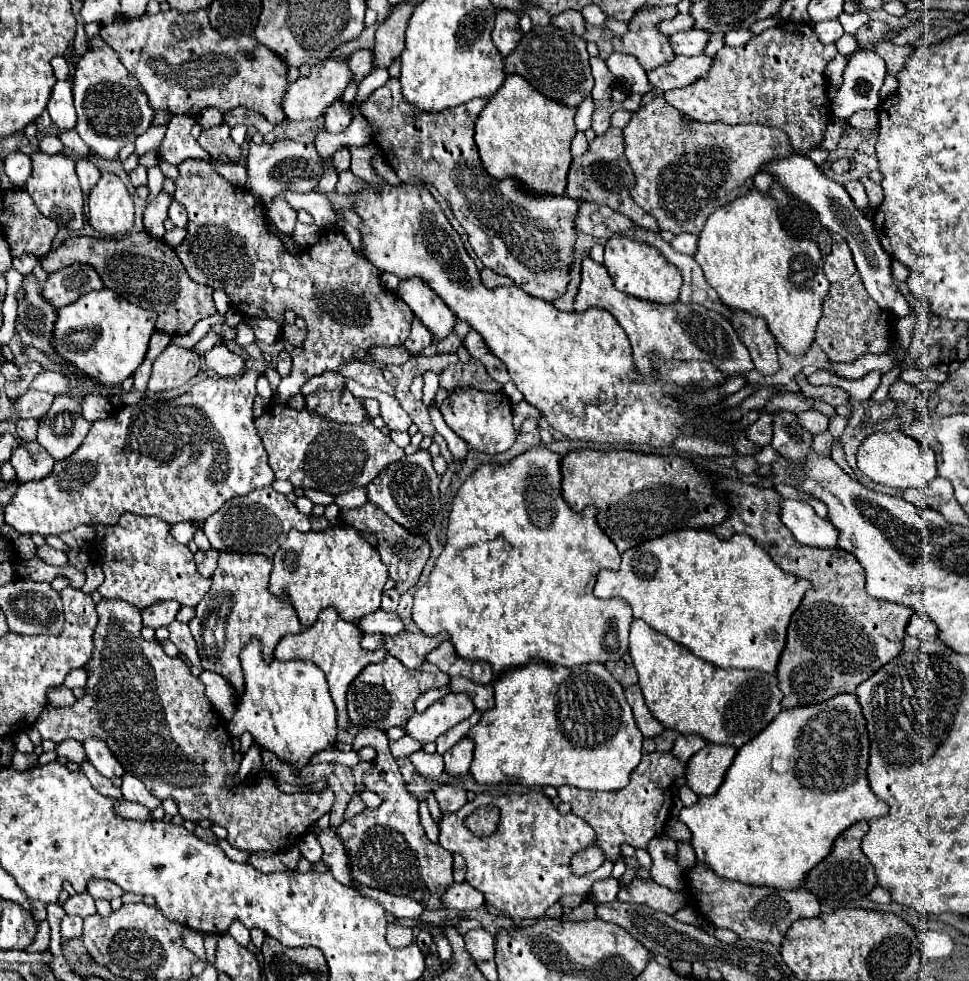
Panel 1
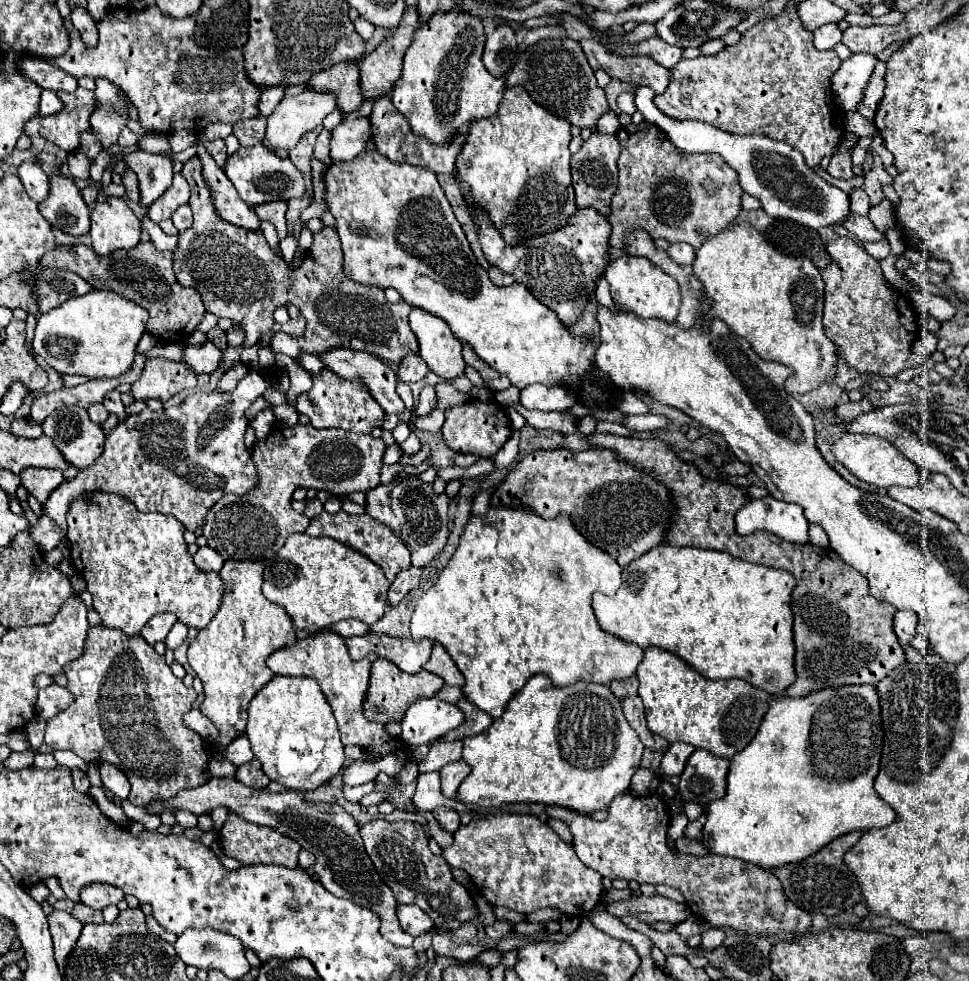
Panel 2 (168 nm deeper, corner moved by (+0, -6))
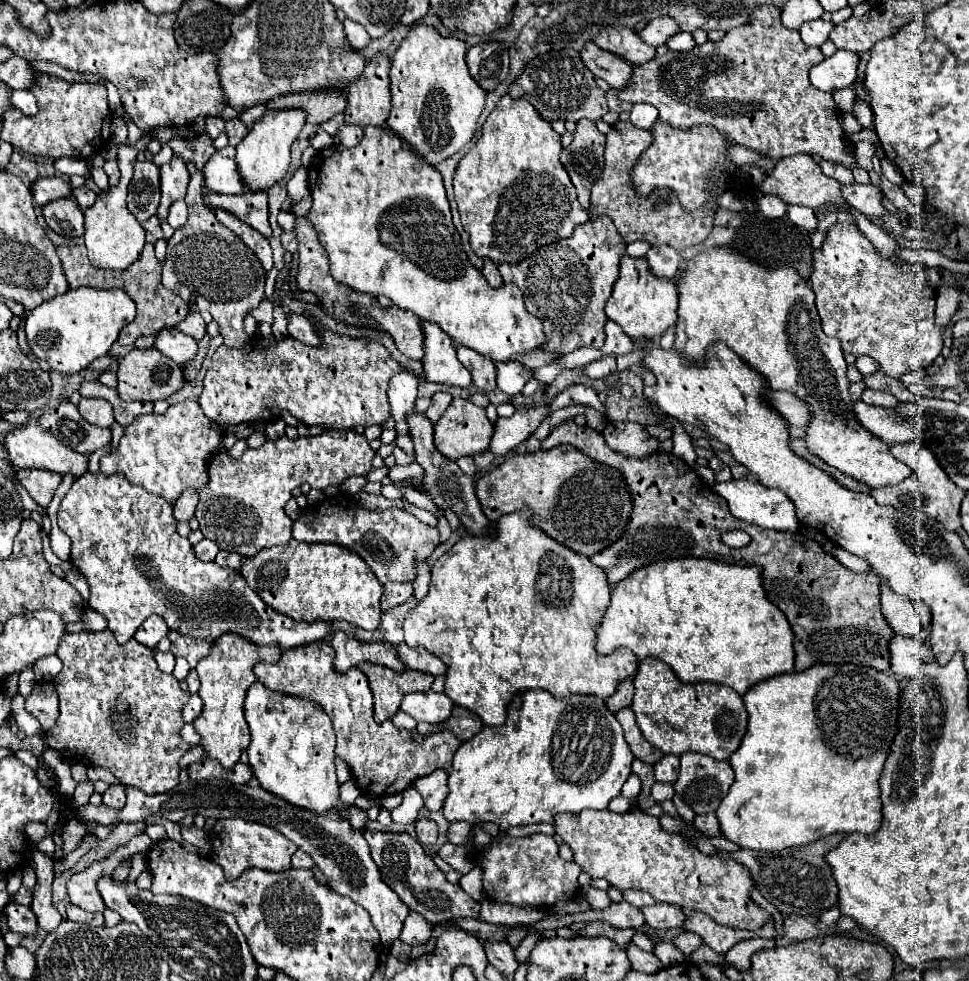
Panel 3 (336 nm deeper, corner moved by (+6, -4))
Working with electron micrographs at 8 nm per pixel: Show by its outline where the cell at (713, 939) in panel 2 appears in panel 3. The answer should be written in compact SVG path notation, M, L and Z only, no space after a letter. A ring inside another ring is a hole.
M680 932L674 938L674 944L684 952L684 956L690 956L696 948L700 948L704 944L704 940L698 934L694 934L694 932Z

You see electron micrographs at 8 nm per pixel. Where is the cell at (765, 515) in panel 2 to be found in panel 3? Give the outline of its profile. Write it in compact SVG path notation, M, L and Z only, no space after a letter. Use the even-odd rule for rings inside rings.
M750 480L718 482L718 484L714 484L714 492L720 494L722 498L726 498L730 512L738 520L762 526L766 530L786 530L786 532L796 532L800 526L798 518L796 518L794 504L790 502L790 498L786 498L786 494L782 494L780 490L762 486L760 482L750 482Z

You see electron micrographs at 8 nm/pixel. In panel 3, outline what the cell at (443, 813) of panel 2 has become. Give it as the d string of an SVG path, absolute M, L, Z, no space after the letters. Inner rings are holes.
M420 818L416 822L416 834L418 834L418 840L426 846L434 844L436 838L438 838L438 824L434 820L428 820L428 818Z

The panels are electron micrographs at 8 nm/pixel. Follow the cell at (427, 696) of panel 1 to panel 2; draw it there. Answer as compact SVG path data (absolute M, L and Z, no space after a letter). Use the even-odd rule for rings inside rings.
M442 686L440 690L438 690L438 694L436 694L440 700L446 700L446 702L452 702L452 704L458 704L458 700L462 700L464 698L464 694L462 694L462 688L458 688L458 686Z

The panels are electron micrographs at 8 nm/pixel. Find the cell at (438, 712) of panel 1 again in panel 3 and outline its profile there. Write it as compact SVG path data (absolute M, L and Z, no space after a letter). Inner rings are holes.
M434 690L428 692L412 692L402 698L400 710L412 716L416 722L428 722L428 724L440 724L446 722L452 714L452 700L446 694L438 694Z

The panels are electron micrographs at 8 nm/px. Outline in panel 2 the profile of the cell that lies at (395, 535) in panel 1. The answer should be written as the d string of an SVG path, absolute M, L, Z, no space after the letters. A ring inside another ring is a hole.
M408 568L408 570L400 572L388 590L390 606L396 606L410 590L414 590L420 582L420 576L422 576L422 568Z

